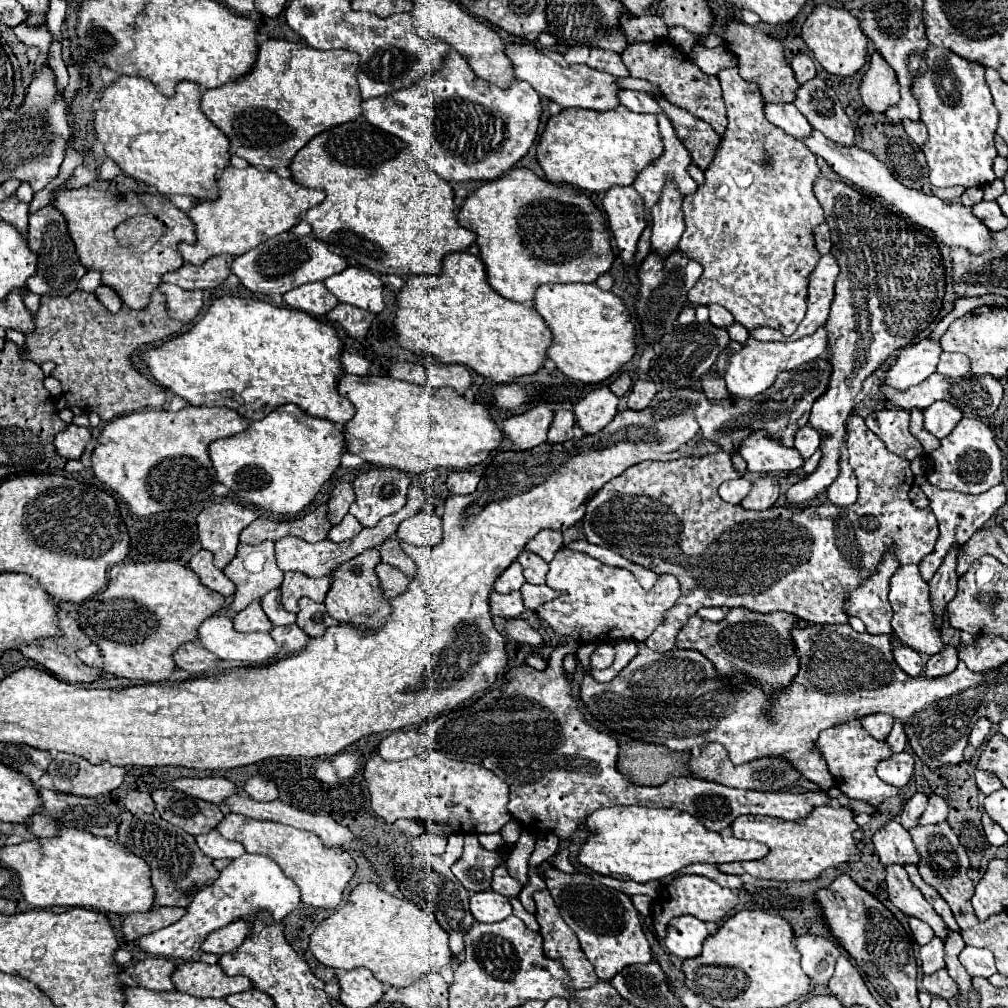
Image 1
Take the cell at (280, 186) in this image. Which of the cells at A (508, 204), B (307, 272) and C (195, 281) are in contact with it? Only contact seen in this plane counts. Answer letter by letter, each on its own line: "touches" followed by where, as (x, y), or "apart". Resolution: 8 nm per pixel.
A: apart
B: touches (261, 243)
C: touches (208, 258)

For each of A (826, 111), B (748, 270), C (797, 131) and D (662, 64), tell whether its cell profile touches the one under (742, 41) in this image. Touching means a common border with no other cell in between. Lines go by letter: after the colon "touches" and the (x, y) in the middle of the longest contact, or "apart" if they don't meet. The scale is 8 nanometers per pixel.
A: touches (796, 94)
B: touches (753, 82)
C: touches (779, 103)
D: apart

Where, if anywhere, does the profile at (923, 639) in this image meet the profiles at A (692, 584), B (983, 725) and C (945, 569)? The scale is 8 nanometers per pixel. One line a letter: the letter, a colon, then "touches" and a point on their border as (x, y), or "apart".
A: touches (909, 564)
B: apart
C: touches (932, 599)

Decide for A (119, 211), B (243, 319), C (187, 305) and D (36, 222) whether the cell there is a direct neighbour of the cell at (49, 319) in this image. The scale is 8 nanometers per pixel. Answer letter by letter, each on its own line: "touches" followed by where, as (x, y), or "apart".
A: touches (143, 307)
B: touches (166, 339)
C: touches (166, 310)
D: touches (59, 295)

